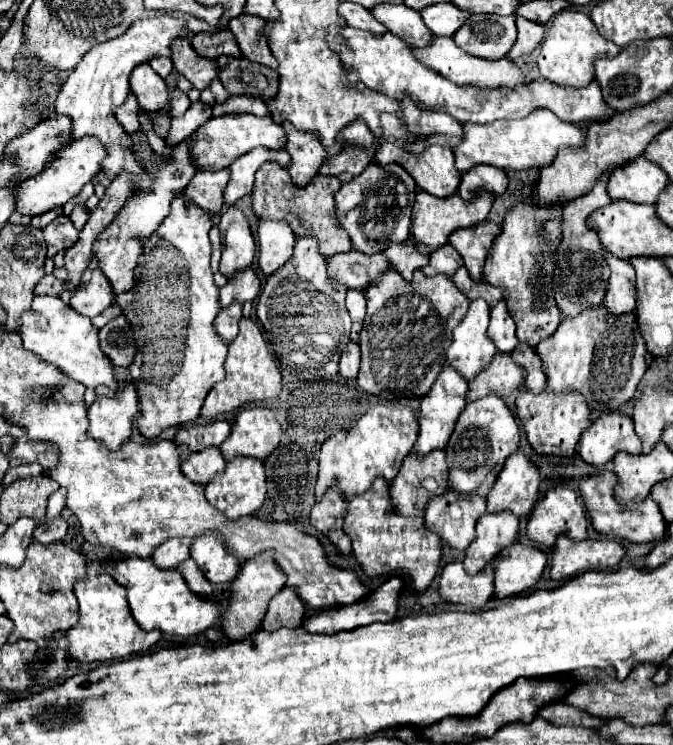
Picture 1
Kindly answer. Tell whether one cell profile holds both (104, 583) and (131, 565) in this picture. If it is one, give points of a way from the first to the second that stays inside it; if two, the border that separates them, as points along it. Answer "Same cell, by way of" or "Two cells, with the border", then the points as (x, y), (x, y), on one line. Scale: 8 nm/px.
Two cells, with the border (120, 557), (120, 561), (113, 568), (110, 568), (110, 574), (119, 585), (127, 589), (127, 601), (137, 625), (145, 631), (159, 629), (164, 636)

